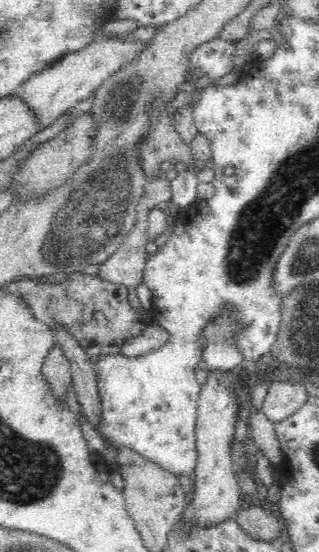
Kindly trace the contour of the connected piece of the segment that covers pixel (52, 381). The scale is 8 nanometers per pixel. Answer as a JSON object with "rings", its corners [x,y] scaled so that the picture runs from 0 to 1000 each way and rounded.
{"rings":[[[169,625],[132,661],[132,678],[144,692],[157,696],[163,714],[204,726],[207,708],[226,697],[223,658],[213,654],[207,641],[185,625]]]}

